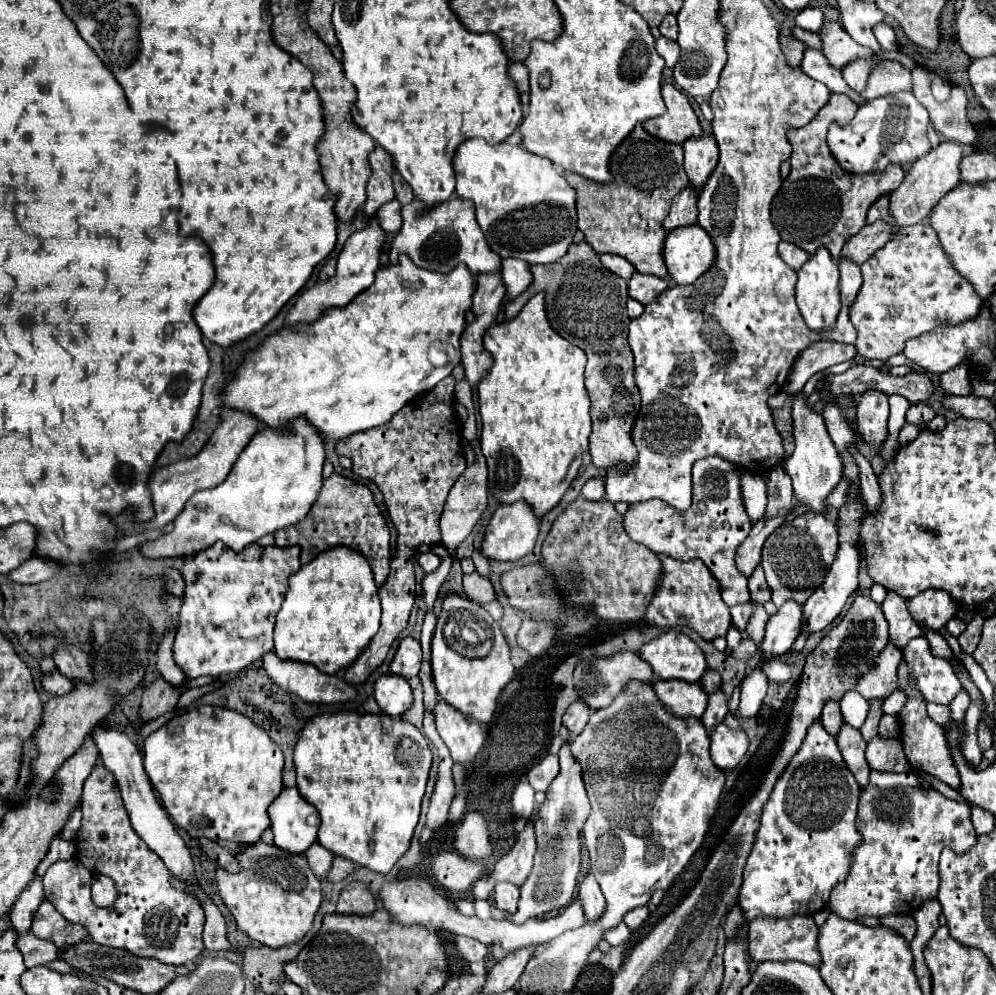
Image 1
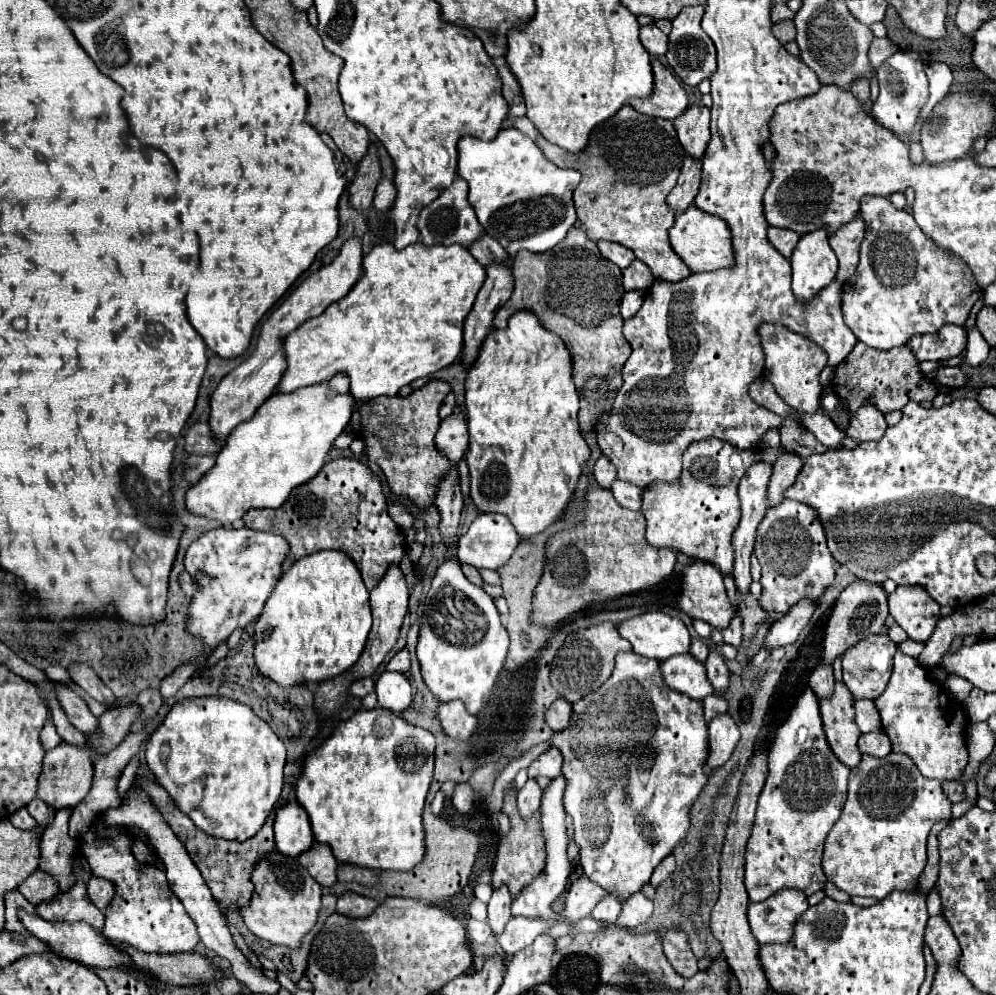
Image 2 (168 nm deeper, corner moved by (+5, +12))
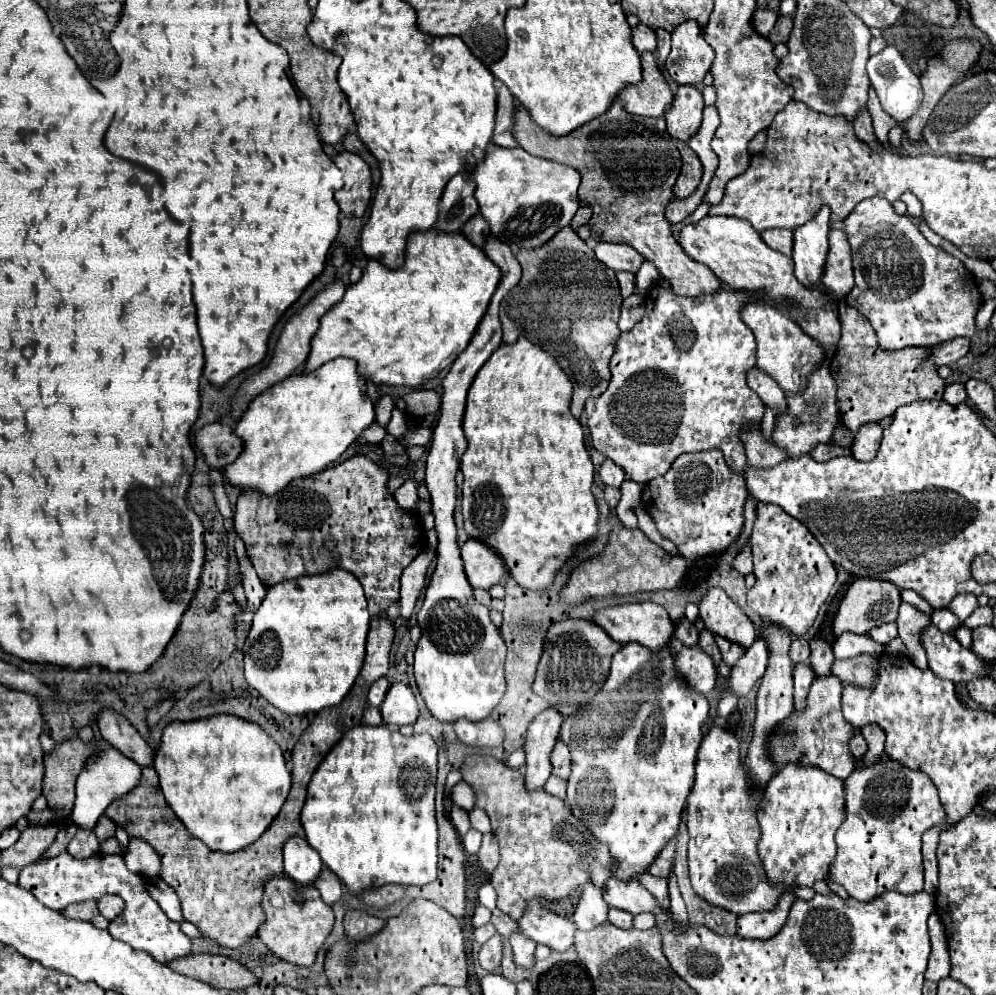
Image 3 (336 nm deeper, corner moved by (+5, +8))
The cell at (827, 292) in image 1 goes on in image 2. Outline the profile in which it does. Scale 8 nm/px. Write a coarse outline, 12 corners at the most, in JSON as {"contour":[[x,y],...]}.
{"contour":[[828,232],[804,234],[790,264],[792,290],[806,302],[838,270]]}

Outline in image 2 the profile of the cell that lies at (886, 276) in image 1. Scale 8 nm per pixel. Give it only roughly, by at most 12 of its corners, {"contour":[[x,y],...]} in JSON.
{"contour":[[864,196],[842,312],[860,342],[964,326],[980,286],[914,216]]}

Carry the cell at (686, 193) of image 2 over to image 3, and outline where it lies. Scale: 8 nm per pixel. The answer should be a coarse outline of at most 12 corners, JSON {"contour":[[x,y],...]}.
{"contour":[[678,144],[682,170],[674,196],[688,198],[700,184],[702,164],[692,148]]}

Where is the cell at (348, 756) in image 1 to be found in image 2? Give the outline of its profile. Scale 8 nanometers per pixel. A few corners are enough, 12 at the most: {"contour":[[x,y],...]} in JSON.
{"contour":[[360,710],[296,784],[340,864],[424,860],[432,732]]}

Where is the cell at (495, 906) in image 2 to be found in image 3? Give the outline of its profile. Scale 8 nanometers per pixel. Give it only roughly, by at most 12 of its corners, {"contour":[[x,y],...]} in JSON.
{"contour":[[496,932],[484,942],[478,956],[488,972],[502,962],[502,936]]}

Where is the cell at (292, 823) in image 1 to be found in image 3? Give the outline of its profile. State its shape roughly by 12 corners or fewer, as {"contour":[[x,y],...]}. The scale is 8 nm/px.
{"contour":[[302,838],[284,844],[284,872],[312,884],[322,870],[318,852]]}

